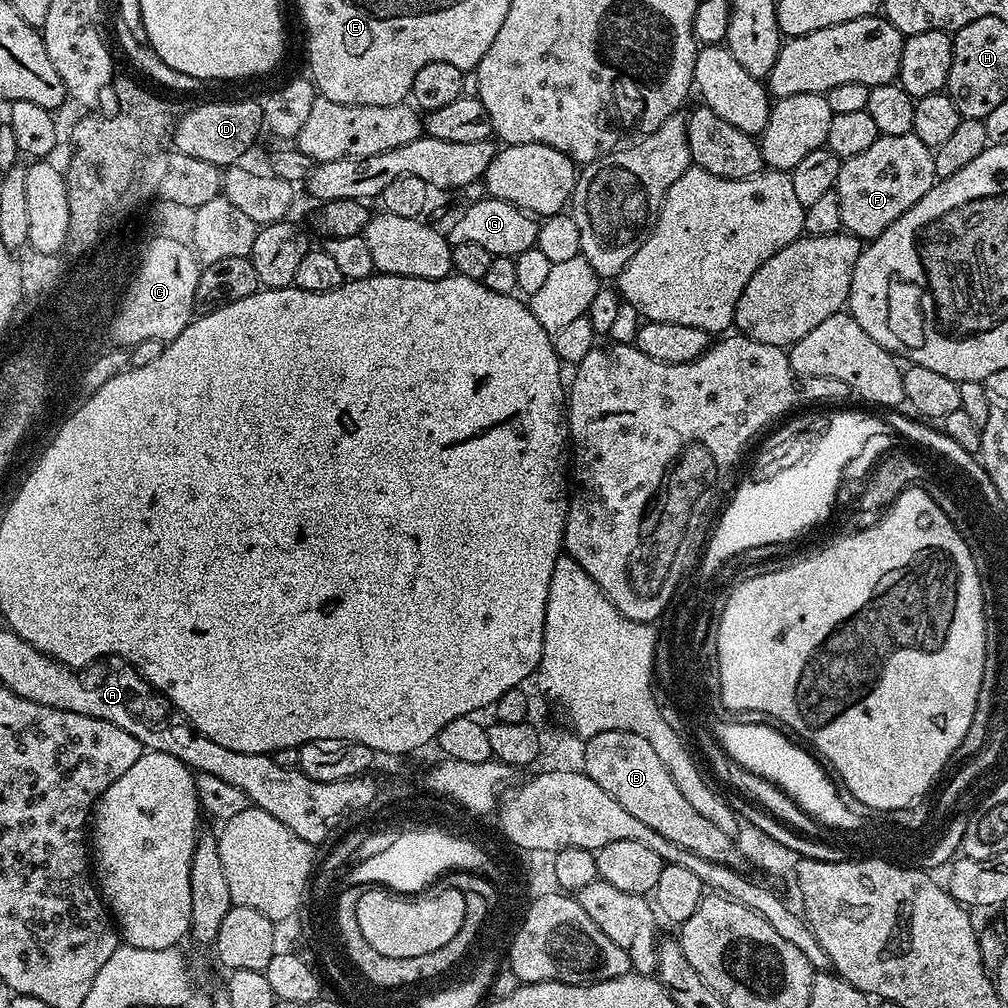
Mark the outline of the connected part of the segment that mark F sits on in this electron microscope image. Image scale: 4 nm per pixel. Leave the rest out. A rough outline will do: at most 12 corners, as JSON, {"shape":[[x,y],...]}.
{"shape":[[880,136],[843,161],[842,229],[877,240],[936,185],[933,149]]}

